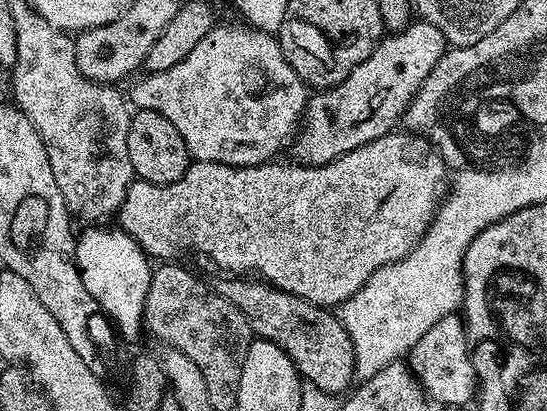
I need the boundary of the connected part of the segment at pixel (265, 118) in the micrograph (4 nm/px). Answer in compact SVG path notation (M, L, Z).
M250 25L242 26L212 27L185 61L177 61L173 69L144 74L144 79L136 78L131 95L129 91L130 102L138 110L161 113L161 117L175 126L192 160L200 163L252 167L274 160L278 156L275 154L294 140L301 126L303 110L307 107L309 88L283 56L278 38L272 32L258 31Z

